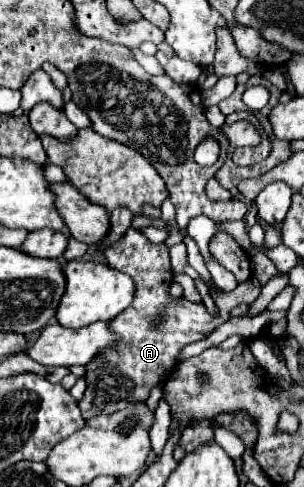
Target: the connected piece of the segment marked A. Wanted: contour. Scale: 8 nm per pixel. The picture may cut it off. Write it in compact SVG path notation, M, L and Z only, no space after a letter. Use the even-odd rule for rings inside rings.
M129 227L119 241L105 247L105 259L109 267L131 275L137 295L129 311L123 311L111 321L113 331L121 337L117 351L105 351L105 355L99 355L97 359L93 359L93 363L87 365L87 389L85 397L79 401L83 419L125 409L129 401L145 401L155 385L167 381L169 373L173 371L173 361L177 353L187 343L199 341L209 335L219 323L207 313L203 303L169 299L167 291L173 271L169 261L169 247L165 243L151 243L149 239L145 239L145 235L141 235L141 231ZM159 315L165 315L165 321L159 325L157 331L153 331L153 323Z

